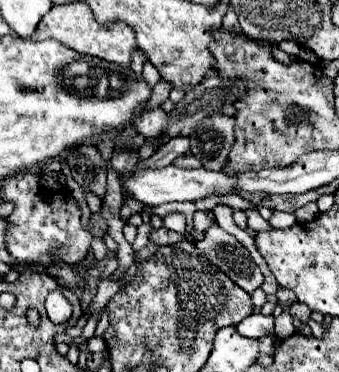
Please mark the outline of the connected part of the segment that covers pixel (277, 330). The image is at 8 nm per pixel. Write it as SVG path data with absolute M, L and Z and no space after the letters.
M283 311L282 314L275 318L274 334L278 338L287 338L295 333L292 316L289 312Z

